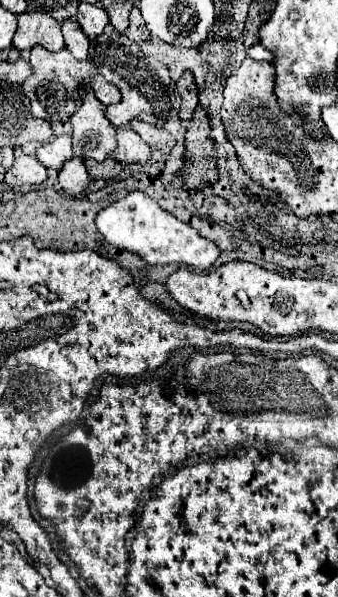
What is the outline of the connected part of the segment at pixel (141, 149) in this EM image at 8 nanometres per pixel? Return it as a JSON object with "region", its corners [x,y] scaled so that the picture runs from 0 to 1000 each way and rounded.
{"region":[[[358,213],[346,219],[346,250],[328,256],[328,263],[340,263],[358,276],[429,273],[441,260],[447,260],[447,250],[388,213]]]}

